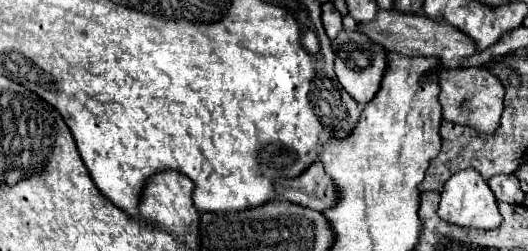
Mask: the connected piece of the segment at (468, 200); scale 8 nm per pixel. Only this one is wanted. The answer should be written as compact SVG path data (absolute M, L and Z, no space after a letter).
M462 169L456 175L452 175L442 191L442 201L438 207L438 215L446 219L448 223L460 225L460 227L476 227L476 229L494 229L502 223L502 217L498 213L496 197L492 189L488 187L486 179L474 169Z

